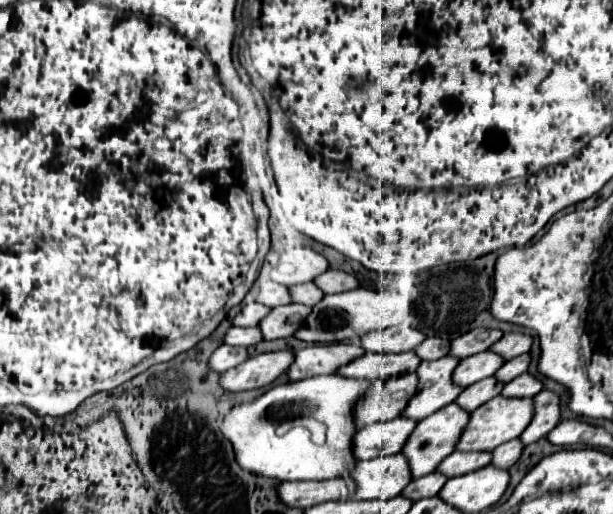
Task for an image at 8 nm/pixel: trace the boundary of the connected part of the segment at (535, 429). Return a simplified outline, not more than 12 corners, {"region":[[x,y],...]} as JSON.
{"region":[[543,390],[535,398],[535,420],[523,432],[533,444],[561,422],[561,400]]}

